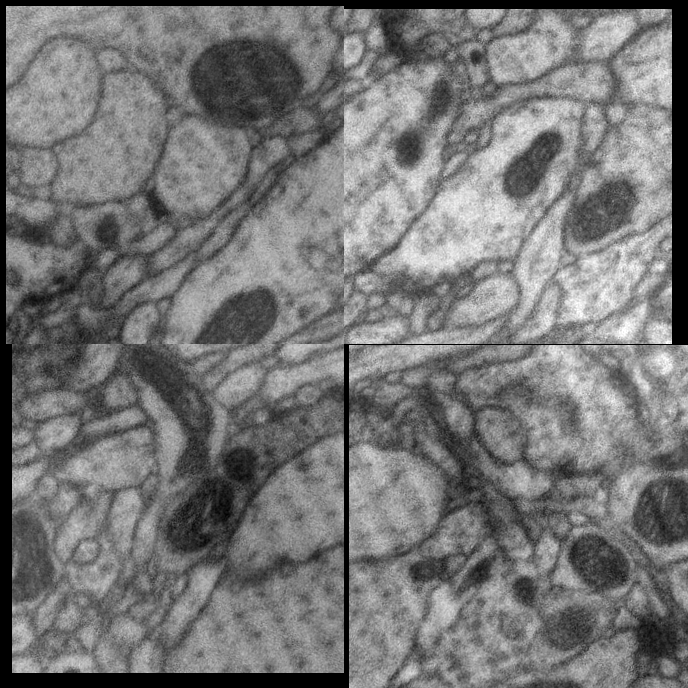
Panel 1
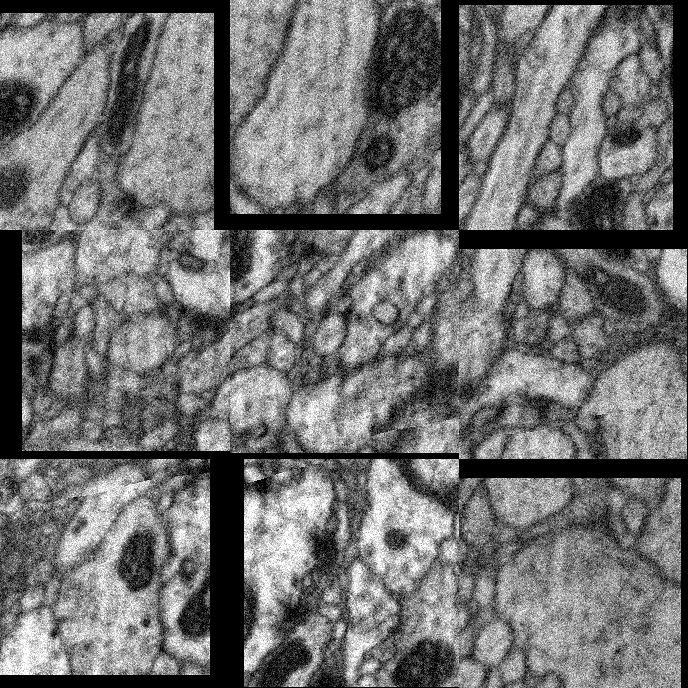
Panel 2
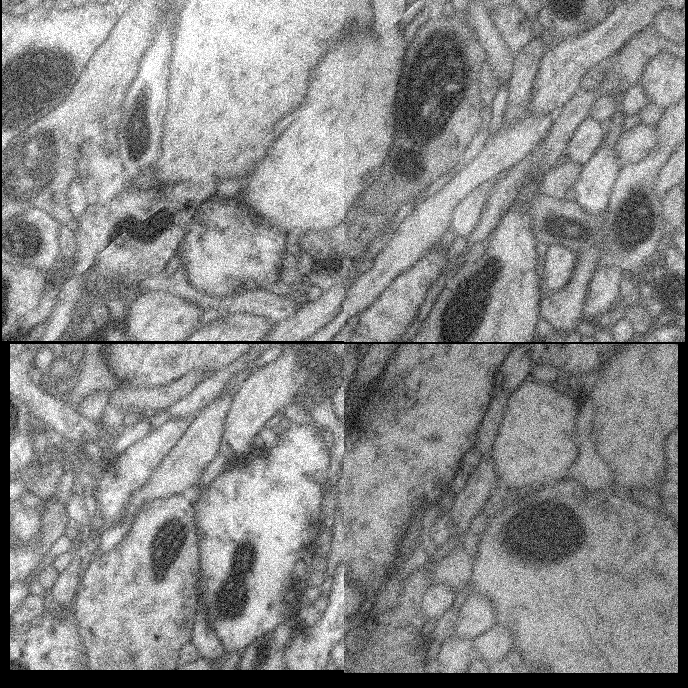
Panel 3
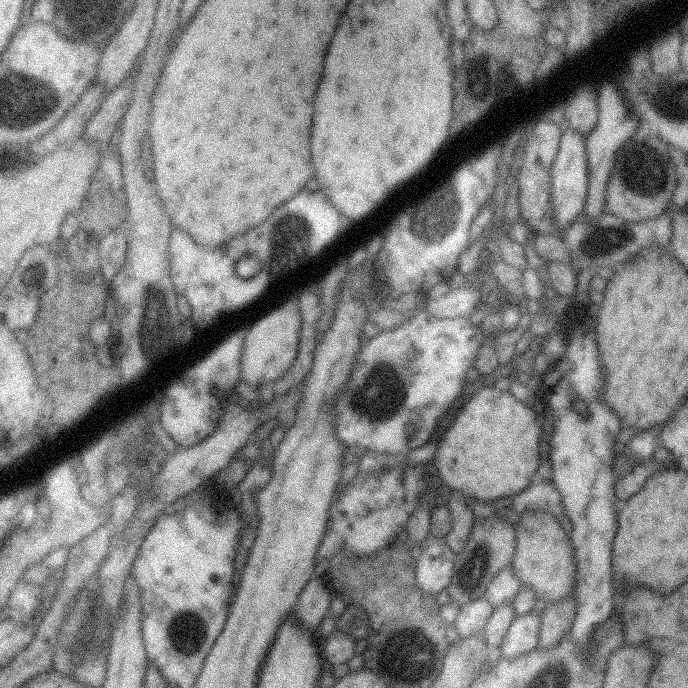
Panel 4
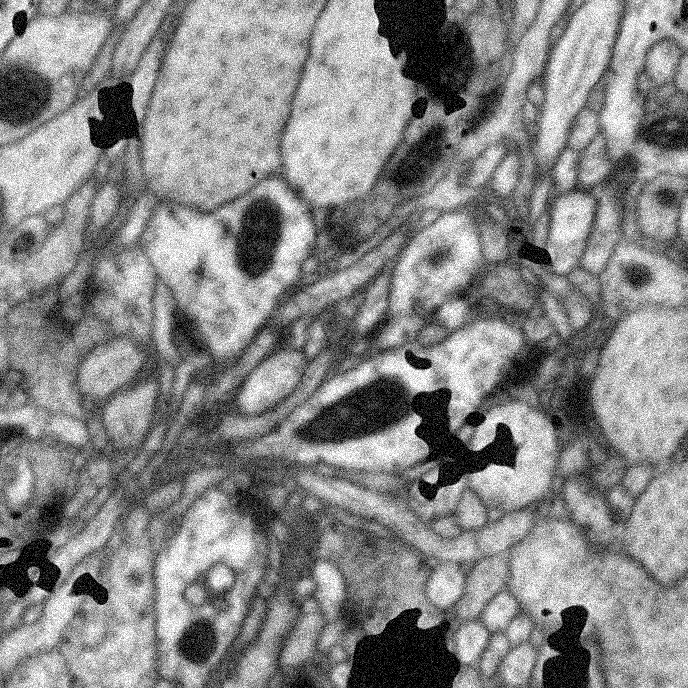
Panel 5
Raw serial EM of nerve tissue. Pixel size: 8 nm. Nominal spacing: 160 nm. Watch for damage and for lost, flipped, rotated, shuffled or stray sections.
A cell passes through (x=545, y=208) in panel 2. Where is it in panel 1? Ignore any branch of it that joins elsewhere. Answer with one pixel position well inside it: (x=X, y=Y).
(x=118, y=392)

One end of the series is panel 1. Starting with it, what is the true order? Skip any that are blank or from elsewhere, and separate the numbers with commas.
1, 3, 2, 5, 4

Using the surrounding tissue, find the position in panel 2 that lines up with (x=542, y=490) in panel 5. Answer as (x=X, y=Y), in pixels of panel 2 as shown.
(x=547, y=507)

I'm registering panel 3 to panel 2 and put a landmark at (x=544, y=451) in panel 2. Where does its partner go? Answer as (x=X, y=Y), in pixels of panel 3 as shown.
(x=533, y=412)

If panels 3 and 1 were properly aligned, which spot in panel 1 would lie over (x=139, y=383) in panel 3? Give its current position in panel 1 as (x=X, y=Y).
(x=583, y=366)

